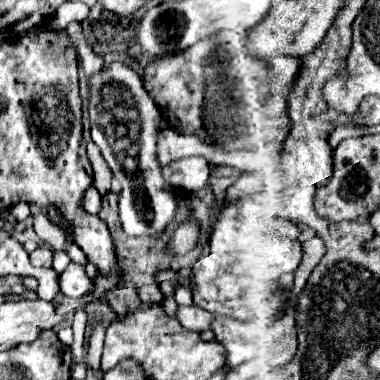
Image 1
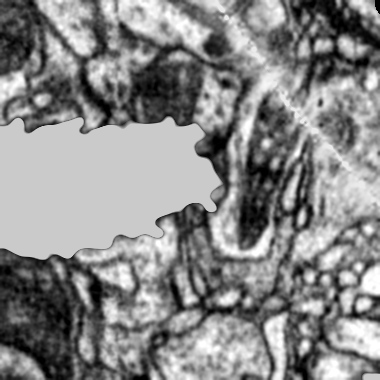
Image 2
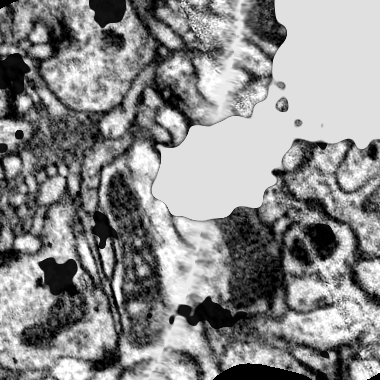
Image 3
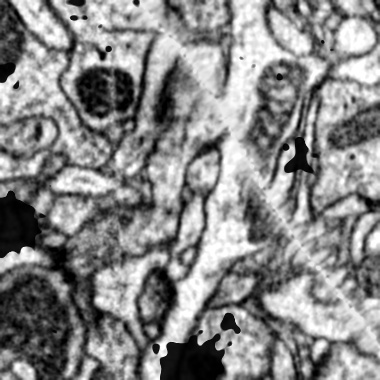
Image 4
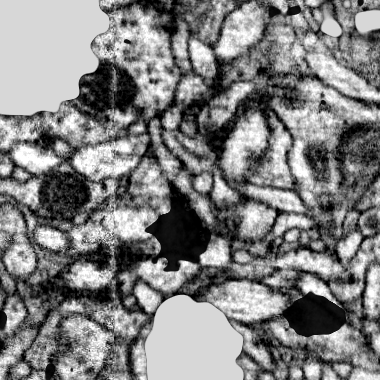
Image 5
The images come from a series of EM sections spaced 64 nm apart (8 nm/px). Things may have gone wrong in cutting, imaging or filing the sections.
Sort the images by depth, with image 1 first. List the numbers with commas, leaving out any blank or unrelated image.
1, 2, 3, 4, 5

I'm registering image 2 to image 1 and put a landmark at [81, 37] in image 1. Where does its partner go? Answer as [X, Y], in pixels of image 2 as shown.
[302, 46]

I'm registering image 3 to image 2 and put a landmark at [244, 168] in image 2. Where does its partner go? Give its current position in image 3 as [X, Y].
[156, 241]

